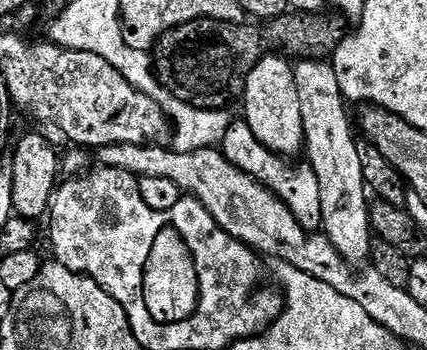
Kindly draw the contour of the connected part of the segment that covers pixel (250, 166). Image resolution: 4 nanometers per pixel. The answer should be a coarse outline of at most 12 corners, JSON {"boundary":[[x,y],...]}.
{"boundary":[[244,120],[219,146],[260,182],[307,231],[321,229],[319,179],[292,169]]}

